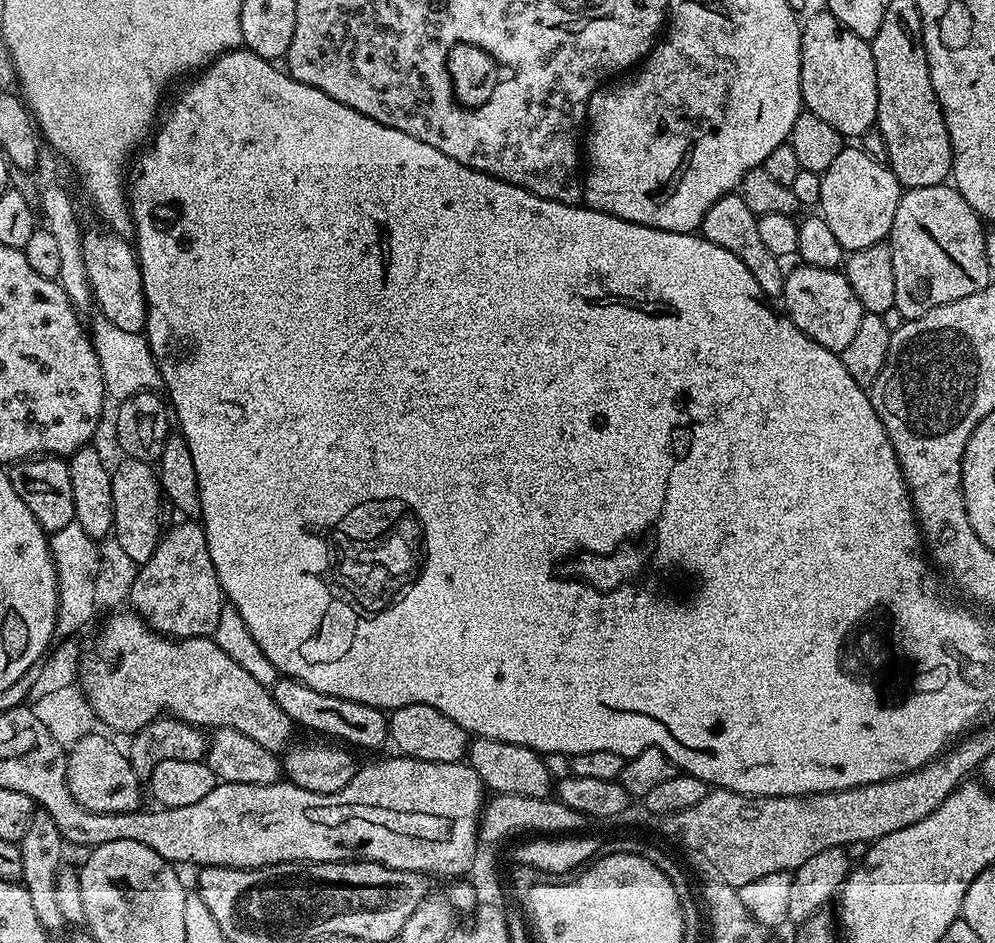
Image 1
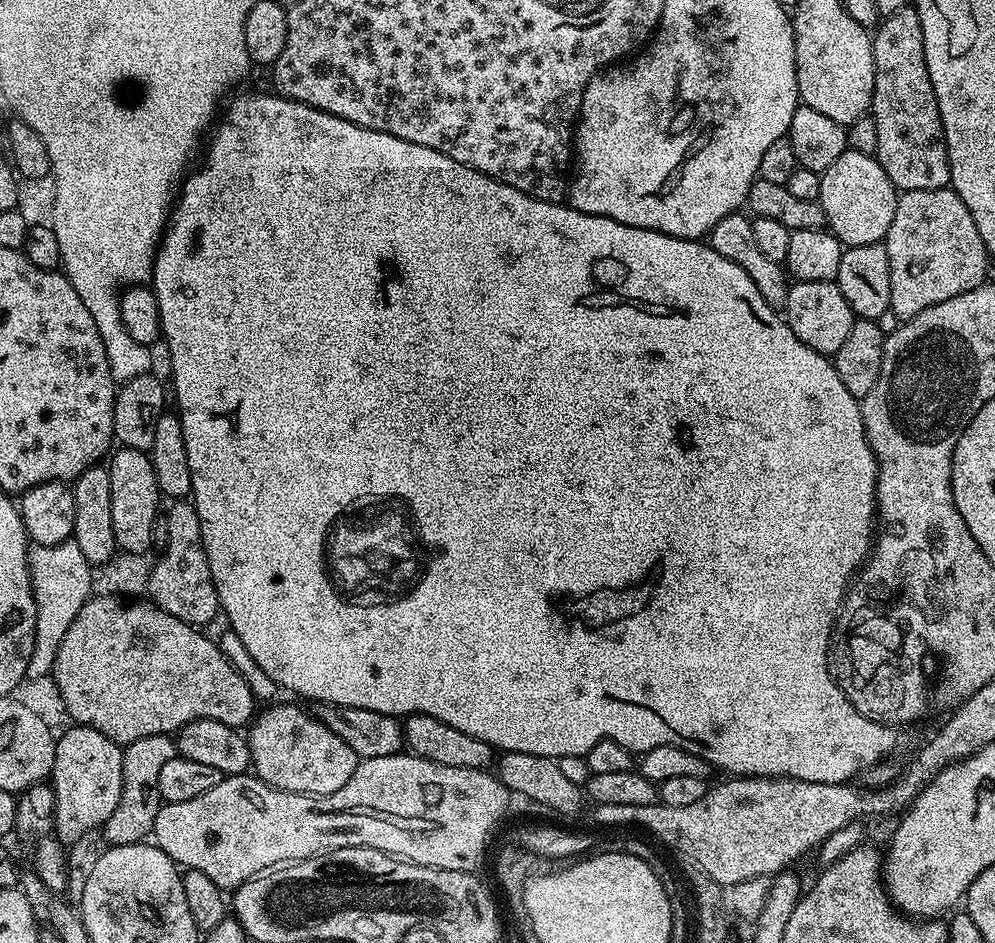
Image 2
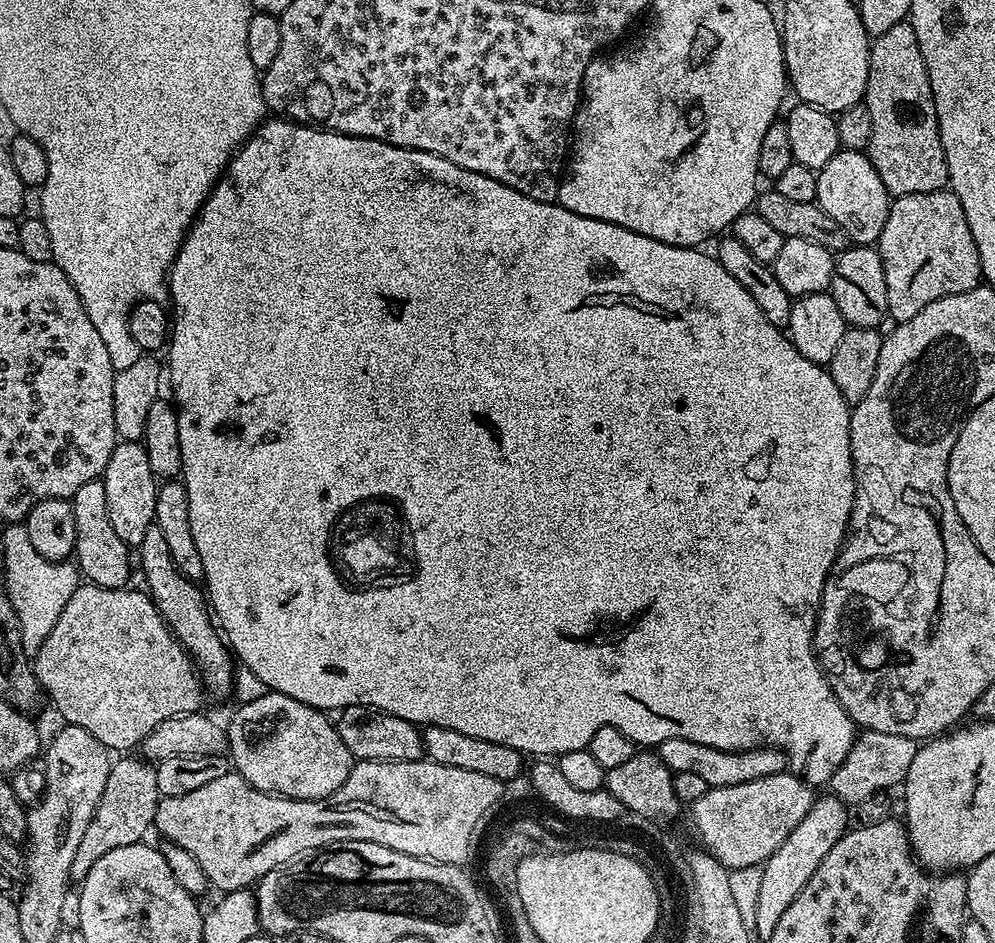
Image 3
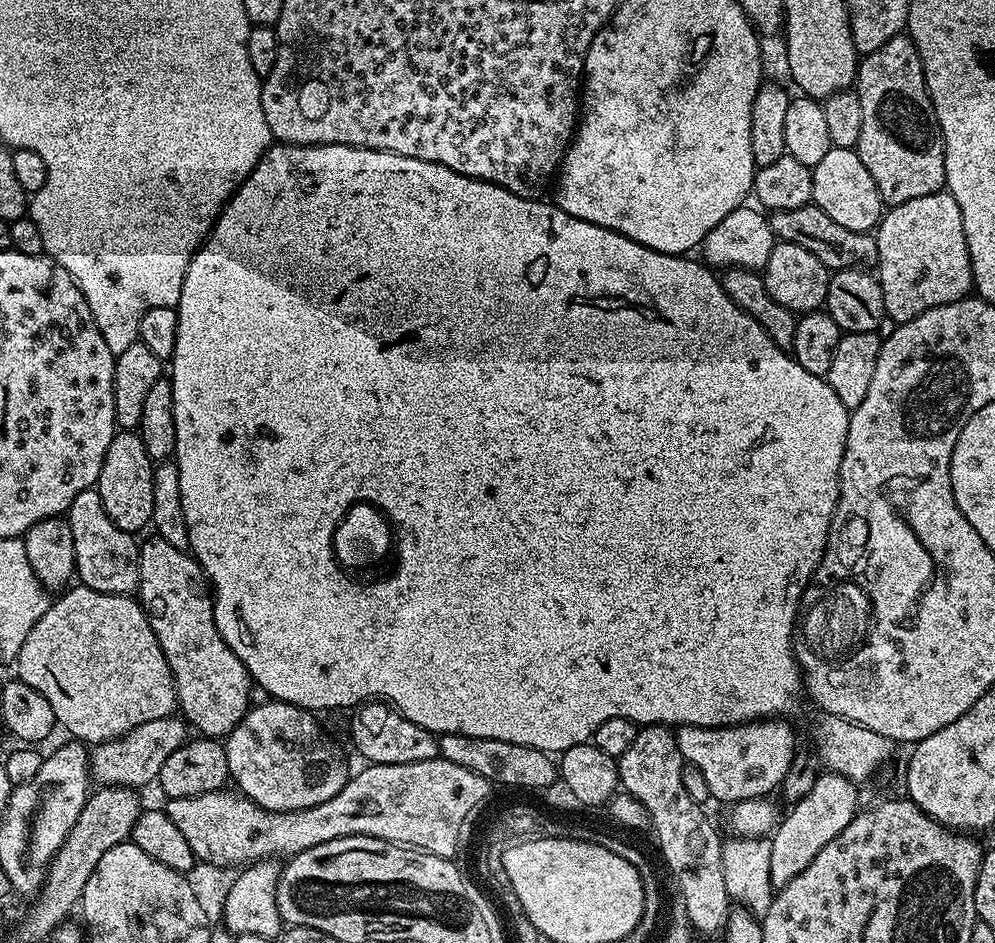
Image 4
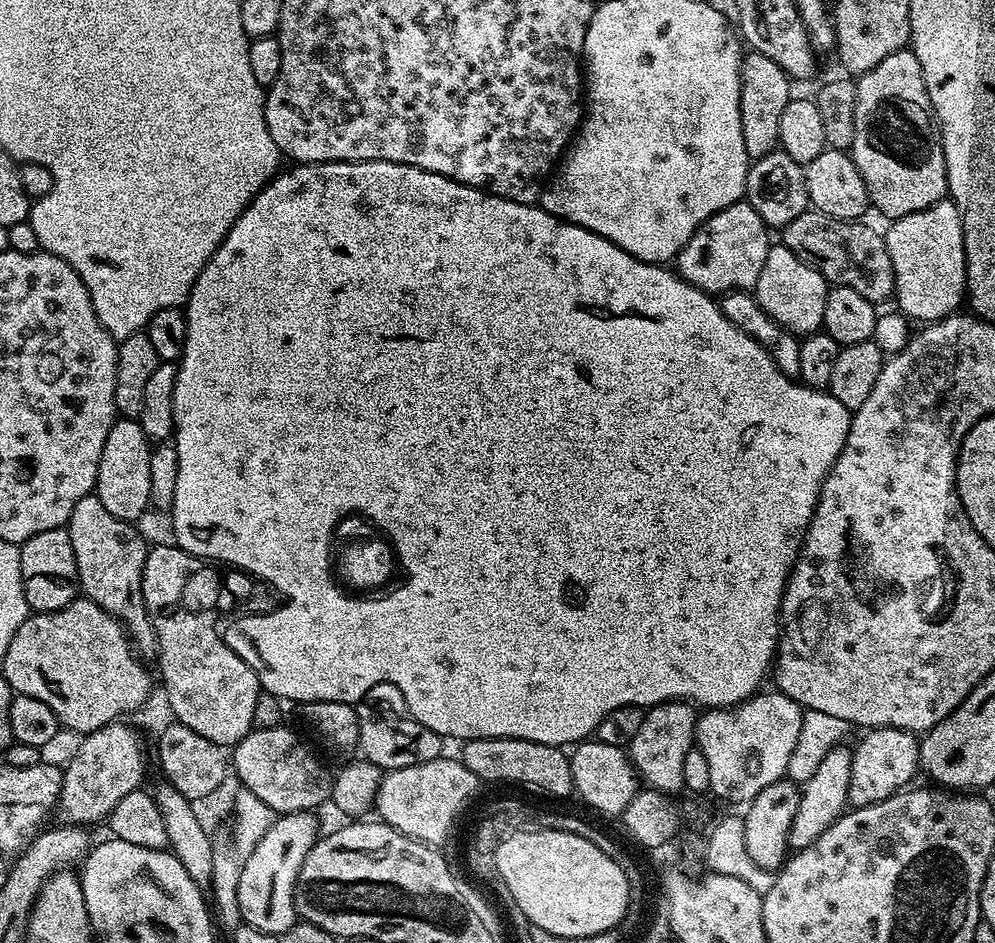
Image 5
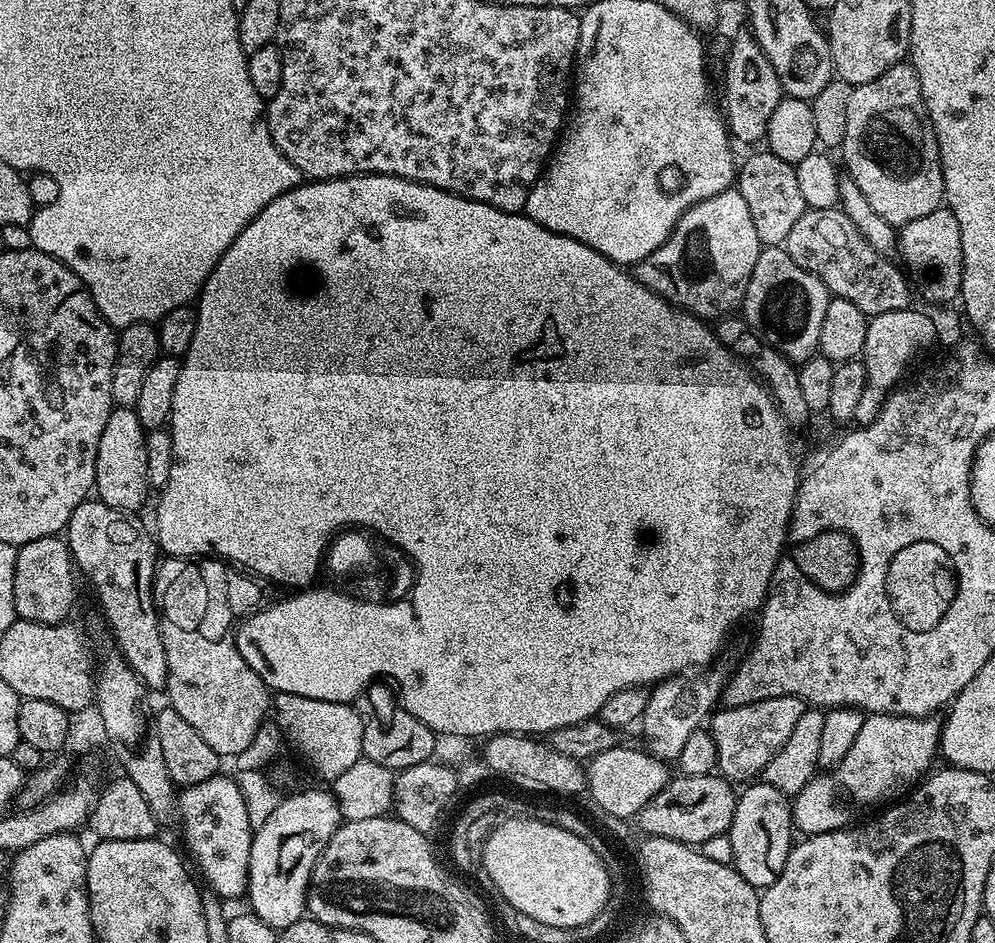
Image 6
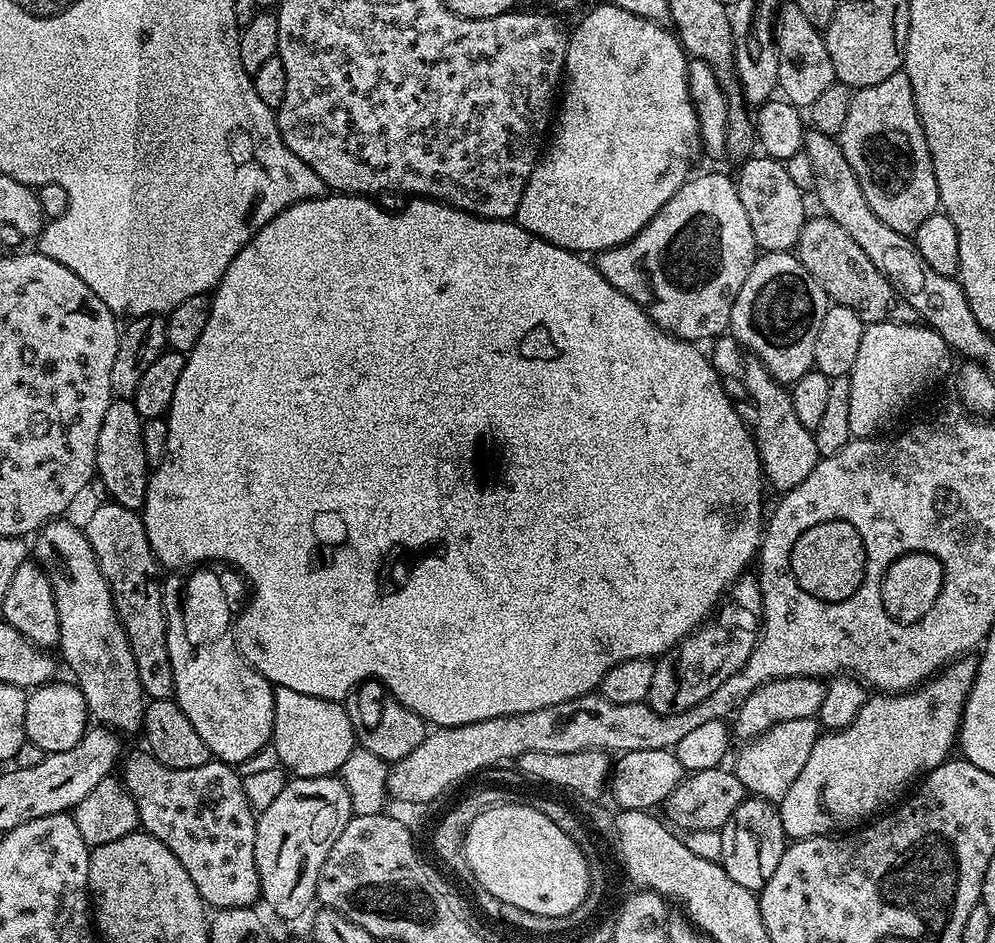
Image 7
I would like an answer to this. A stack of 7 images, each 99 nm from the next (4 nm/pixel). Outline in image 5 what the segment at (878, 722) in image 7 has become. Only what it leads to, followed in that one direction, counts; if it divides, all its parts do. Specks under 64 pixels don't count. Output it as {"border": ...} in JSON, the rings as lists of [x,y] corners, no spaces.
{"border":[[[874,728],[861,736],[864,737],[860,745],[851,749],[848,802],[852,808],[876,804],[895,792],[907,789],[913,783],[912,775],[920,768],[920,740],[917,733],[897,728]]]}

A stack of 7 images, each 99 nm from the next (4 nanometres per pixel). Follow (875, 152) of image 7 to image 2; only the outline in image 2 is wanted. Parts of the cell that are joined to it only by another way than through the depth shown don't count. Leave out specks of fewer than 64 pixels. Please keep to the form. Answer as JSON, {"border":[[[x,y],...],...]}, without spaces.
{"border":[[[909,6],[891,12],[879,21],[872,36],[872,53],[874,54],[874,94],[870,115],[878,126],[878,146],[875,158],[886,170],[886,178],[900,192],[914,190],[934,190],[949,187],[952,175],[948,165],[948,147],[944,141],[942,118],[938,114],[938,102],[930,74],[926,66],[926,54],[922,42],[922,22],[915,7]]]}

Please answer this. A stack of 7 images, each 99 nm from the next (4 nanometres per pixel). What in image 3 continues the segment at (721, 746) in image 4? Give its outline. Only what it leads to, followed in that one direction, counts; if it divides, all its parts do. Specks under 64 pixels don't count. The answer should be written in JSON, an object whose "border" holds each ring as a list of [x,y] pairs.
{"border":[[[666,738],[658,746],[658,755],[674,774],[686,770],[698,774],[709,788],[734,786],[742,782],[754,782],[754,778],[766,778],[770,774],[785,771],[786,757],[778,748],[771,746],[748,746],[745,752],[727,752],[724,748],[715,748],[712,744],[703,744],[703,739]]]}

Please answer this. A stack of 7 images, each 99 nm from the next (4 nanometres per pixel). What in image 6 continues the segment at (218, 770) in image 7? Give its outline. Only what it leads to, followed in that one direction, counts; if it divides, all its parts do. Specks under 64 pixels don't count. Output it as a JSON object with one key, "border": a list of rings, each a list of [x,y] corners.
{"border":[[[217,774],[206,778],[206,782],[187,785],[178,796],[178,824],[184,827],[184,836],[188,839],[188,848],[204,875],[204,884],[220,895],[221,900],[231,902],[245,895],[248,890],[248,871],[250,870],[250,846],[254,829],[246,812],[246,801],[235,779],[230,775]]]}

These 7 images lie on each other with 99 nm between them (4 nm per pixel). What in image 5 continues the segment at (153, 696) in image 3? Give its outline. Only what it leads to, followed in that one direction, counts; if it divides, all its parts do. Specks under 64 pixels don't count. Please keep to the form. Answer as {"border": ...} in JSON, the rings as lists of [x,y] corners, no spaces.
{"border":[[[77,598],[57,612],[30,614],[18,634],[10,638],[10,650],[2,661],[2,674],[16,696],[38,698],[46,702],[65,729],[87,734],[107,724],[117,723],[127,712],[136,712],[152,692],[152,676],[145,661],[138,655],[123,624],[102,606],[87,598]]]}

